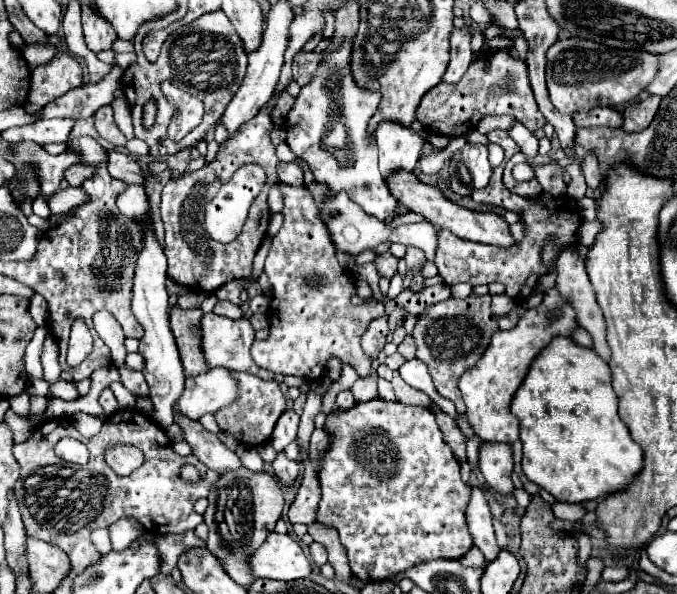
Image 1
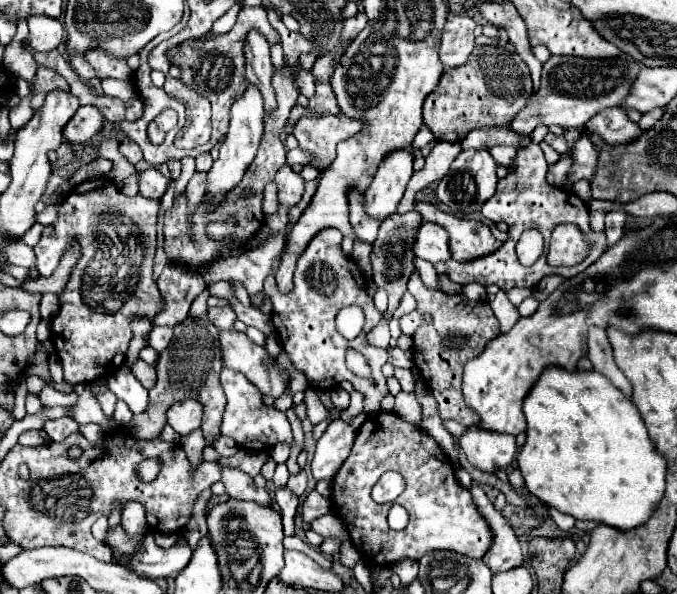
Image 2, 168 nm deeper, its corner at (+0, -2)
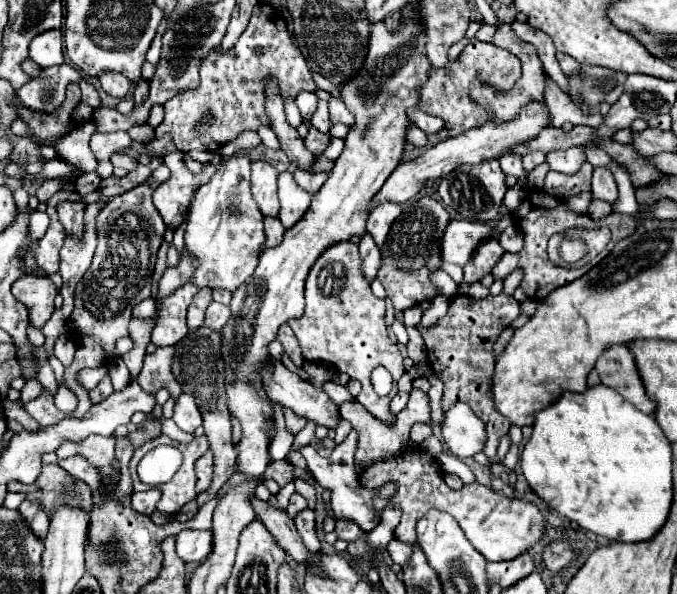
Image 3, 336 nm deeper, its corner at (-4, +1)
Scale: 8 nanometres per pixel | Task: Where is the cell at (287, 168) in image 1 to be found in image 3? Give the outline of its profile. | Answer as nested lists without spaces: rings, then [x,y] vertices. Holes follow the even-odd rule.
[[[282,172],[278,176],[278,198],[278,218],[284,224],[284,228],[292,228],[306,214],[312,200],[312,196],[294,182],[290,172]]]

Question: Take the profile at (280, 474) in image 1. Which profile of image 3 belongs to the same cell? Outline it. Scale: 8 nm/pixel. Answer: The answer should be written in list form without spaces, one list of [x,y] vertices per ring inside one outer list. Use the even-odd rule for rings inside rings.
[[[304,510],[302,514],[296,516],[294,522],[296,522],[298,534],[302,536],[306,548],[312,550],[312,552],[320,552],[322,550],[322,544],[320,544],[318,536],[316,536],[316,524],[314,524],[316,522],[316,516],[314,516],[314,512],[312,510]]]

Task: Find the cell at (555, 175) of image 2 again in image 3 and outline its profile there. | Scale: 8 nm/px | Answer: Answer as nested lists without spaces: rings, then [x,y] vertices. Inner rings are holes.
[[[584,164],[582,172],[578,176],[562,176],[558,172],[548,172],[544,188],[548,194],[558,198],[570,198],[580,192],[590,192],[590,180],[592,180],[592,164]]]

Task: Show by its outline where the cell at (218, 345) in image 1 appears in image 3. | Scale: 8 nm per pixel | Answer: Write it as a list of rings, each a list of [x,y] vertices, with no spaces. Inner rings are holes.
[[[274,362],[274,372],[266,376],[266,392],[270,400],[288,406],[320,426],[336,428],[340,422],[340,406],[334,404],[324,390],[314,388],[298,374],[290,372],[282,362]]]

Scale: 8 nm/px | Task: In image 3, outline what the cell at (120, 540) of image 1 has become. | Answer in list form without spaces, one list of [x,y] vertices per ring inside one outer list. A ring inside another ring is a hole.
[[[150,488],[146,492],[134,492],[132,494],[132,508],[140,514],[152,514],[156,508],[156,502],[160,500],[160,490],[158,488]]]

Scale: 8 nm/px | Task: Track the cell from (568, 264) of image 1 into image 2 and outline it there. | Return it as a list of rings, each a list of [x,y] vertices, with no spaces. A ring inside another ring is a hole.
[[[590,327],[588,331],[588,357],[594,365],[596,371],[600,371],[602,375],[606,375],[624,395],[630,395],[632,387],[630,381],[624,377],[624,373],[618,369],[618,365],[614,363],[612,357],[612,347],[608,343],[608,337],[604,333],[602,327]]]

